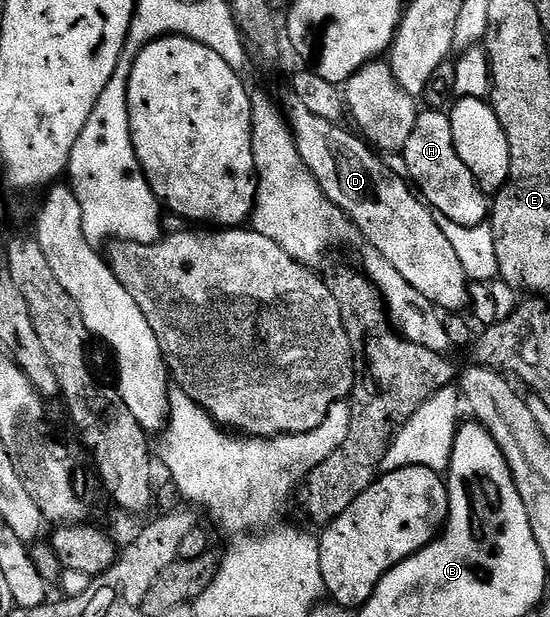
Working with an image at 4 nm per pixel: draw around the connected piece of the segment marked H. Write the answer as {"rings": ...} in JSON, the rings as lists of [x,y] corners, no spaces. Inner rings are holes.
{"rings":[[[429,108],[417,112],[414,131],[410,131],[410,139],[406,139],[402,156],[411,184],[439,216],[458,223],[458,227],[478,227],[489,220],[489,194],[481,191],[474,175],[470,175],[470,167],[462,163],[454,147],[452,119],[447,112]]]}

